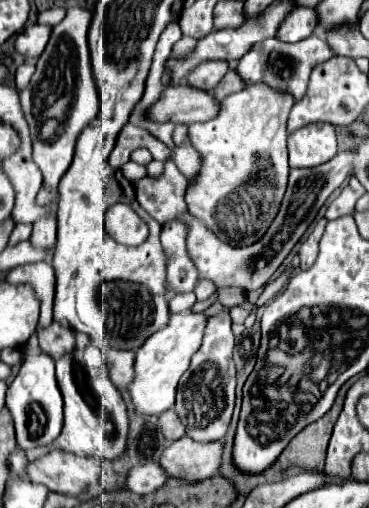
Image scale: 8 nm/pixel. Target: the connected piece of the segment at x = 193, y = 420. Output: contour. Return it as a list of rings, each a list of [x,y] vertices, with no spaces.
[[[228,312],[216,314],[208,320],[200,350],[192,356],[190,368],[182,374],[176,392],[176,414],[186,426],[186,436],[196,442],[214,442],[224,438],[234,410],[236,372],[232,364],[234,334],[230,330]]]

